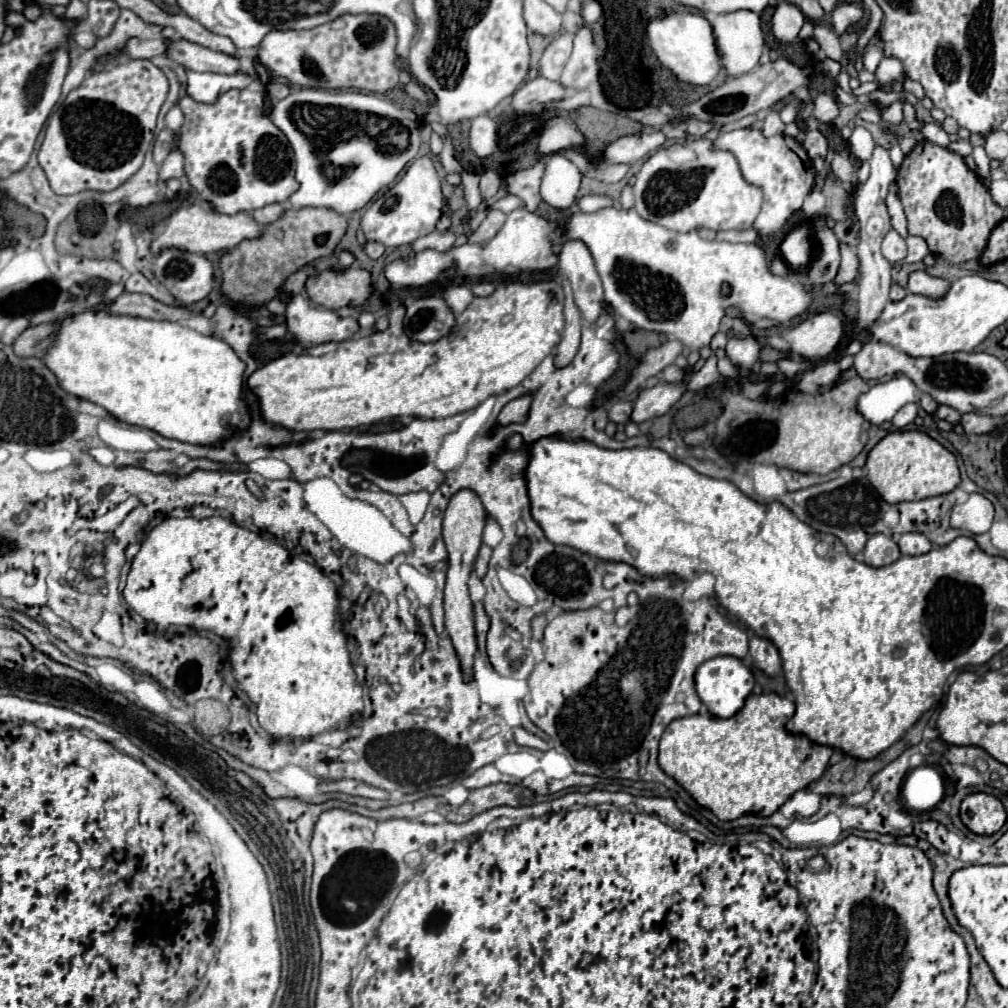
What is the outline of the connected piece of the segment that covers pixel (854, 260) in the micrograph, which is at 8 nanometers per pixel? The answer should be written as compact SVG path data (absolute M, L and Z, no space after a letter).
M840 243L840 255L842 255L842 261L840 261L840 269L838 269L838 275L834 279L834 283L842 285L842 283L852 283L860 277L860 263L858 263L858 255L854 253L854 249L846 243Z

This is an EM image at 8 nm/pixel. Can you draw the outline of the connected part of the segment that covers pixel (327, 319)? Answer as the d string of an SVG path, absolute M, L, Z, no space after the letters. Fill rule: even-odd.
M304 295L290 299L286 309L288 331L304 345L346 341L358 333L360 325L354 317L340 317L330 309L312 307Z

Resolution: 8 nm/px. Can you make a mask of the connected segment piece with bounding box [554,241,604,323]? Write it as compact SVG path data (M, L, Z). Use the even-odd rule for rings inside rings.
M570 241L554 249L560 255L558 269L566 275L566 279L572 283L574 301L582 313L582 317L590 323L596 323L596 319L602 313L604 293L602 293L602 281L596 273L594 259L586 245L582 241Z

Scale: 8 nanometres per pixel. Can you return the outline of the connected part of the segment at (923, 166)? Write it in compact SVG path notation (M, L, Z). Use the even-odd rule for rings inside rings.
M920 141L898 167L898 197L908 219L908 235L918 235L928 243L930 253L950 265L978 259L986 249L990 231L1004 219L978 173L966 167L964 159L950 149L930 141Z

